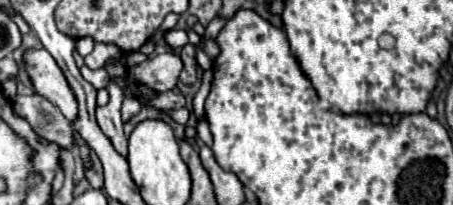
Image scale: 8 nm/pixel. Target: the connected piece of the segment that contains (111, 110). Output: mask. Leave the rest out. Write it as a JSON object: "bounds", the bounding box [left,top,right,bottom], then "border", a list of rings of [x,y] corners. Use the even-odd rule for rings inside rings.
{"bounds":[96,85,128,155],"border":[[[112,85],[112,99],[104,107],[96,107],[96,121],[100,129],[112,139],[116,151],[120,155],[128,155],[128,141],[122,131],[122,119],[120,119],[120,105],[124,101],[124,91],[120,85]]]}

